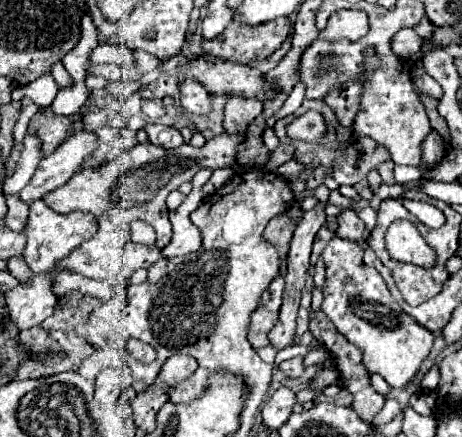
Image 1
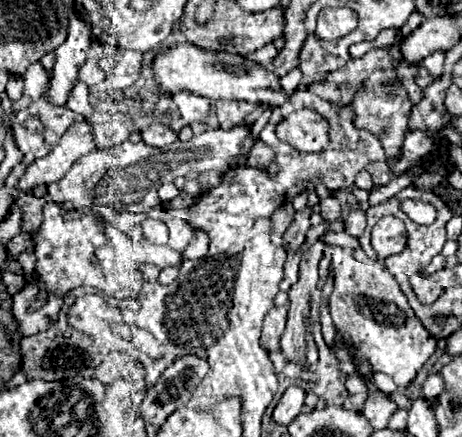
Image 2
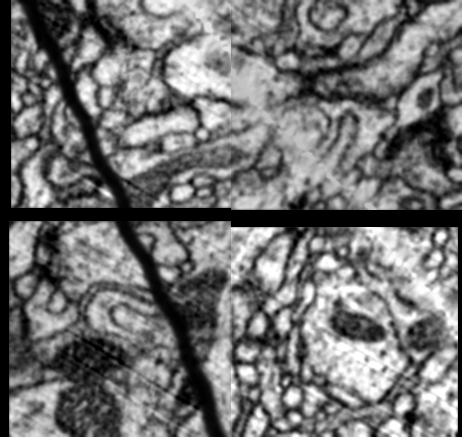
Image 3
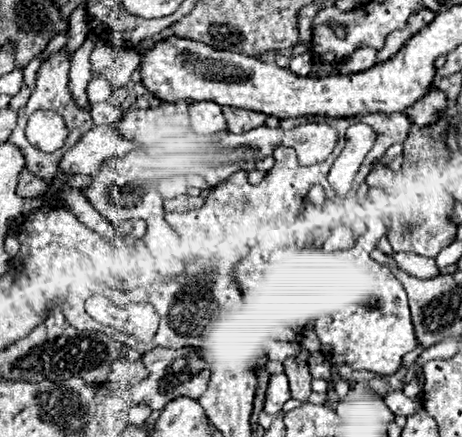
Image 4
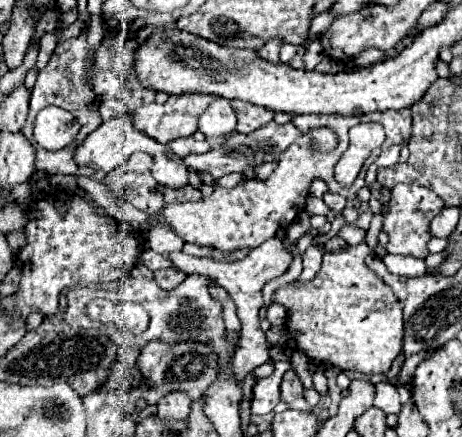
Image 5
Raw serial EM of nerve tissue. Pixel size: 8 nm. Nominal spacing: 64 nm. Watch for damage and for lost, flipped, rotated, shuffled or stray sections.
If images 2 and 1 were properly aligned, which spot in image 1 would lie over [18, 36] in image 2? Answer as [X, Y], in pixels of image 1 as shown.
[28, 38]

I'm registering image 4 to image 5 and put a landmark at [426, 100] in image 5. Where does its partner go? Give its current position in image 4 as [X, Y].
[420, 102]

